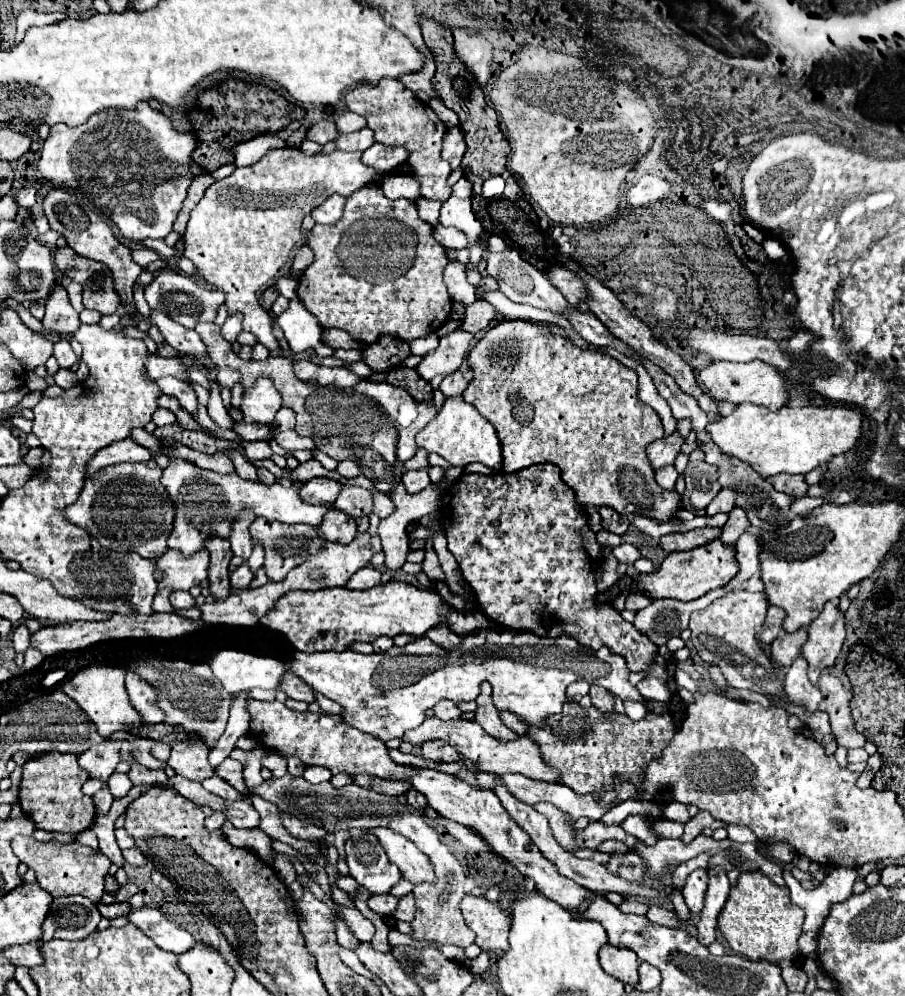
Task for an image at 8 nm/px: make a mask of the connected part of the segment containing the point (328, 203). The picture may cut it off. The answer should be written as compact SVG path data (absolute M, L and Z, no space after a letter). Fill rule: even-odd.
M333 194L329 196L321 206L317 206L311 216L315 222L321 222L321 224L335 224L341 214L343 214L343 206L345 206L345 196L339 196L339 194Z

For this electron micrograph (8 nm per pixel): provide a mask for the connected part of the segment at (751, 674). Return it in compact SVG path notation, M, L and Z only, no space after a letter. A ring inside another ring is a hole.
M731 590L727 596L713 600L705 610L693 612L689 620L691 642L701 656L703 662L715 664L727 678L727 684L733 688L753 690L765 696L781 696L785 698L783 682L777 676L777 668L761 648L757 638L761 624L767 616L767 596L765 592L747 592L747 590Z

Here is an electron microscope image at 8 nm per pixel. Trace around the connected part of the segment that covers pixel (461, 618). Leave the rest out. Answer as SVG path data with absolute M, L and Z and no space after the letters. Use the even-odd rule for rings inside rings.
M405 582L377 584L369 590L349 590L349 588L329 588L317 592L289 592L281 596L275 606L261 618L261 624L281 632L295 650L301 652L343 652L353 642L373 642L379 636L411 634L415 638L423 636L433 624L445 620L453 626L453 632L465 636L477 628L497 626L481 612L465 614L449 608L437 592L419 590Z

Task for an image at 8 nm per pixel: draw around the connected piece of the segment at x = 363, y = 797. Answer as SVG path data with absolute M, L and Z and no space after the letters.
M291 774L283 778L269 778L261 786L255 788L257 794L261 794L265 800L279 806L283 812L289 812L291 816L299 816L301 820L309 820L309 824L317 824L325 832L333 834L337 830L351 830L361 828L367 830L369 822L375 826L389 826L391 830L407 836L431 862L435 870L435 884L419 882L413 886L413 896L417 904L415 920L411 922L415 940L435 940L441 944L453 944L453 946L471 946L475 942L475 934L471 928L467 928L465 918L459 910L459 902L465 896L463 880L465 872L459 864L459 860L451 854L451 850L439 840L439 832L427 824L425 816L417 810L413 810L409 804L401 804L395 796L377 794L373 790L349 784L343 788L333 788L331 782L323 784L309 784L305 778L295 778Z

